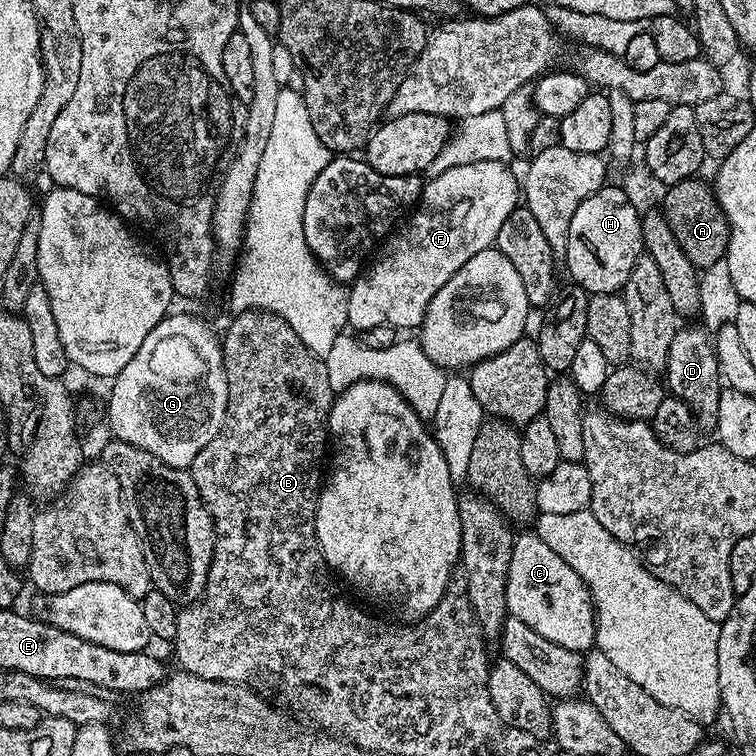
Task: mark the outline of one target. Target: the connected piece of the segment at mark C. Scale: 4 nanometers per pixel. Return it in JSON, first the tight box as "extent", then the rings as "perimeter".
{"extent":[506,530,596,653],"perimeter":[[[528,530],[512,541],[510,570],[506,574],[507,615],[526,622],[534,634],[542,634],[550,642],[571,652],[587,653],[596,643],[596,610],[594,596],[578,573],[535,531]]]}

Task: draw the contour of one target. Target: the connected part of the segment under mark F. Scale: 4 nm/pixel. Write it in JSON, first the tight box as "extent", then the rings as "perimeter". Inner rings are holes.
{"extent":[347,161,521,334],"perimeter":[[[478,161],[454,166],[429,179],[411,209],[408,228],[393,231],[379,245],[376,261],[374,256],[351,281],[347,289],[348,328],[357,328],[360,334],[383,324],[397,330],[419,329],[434,294],[438,294],[474,254],[495,245],[502,222],[516,209],[521,196],[518,176],[500,162]]]}

